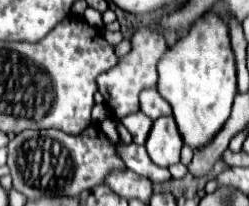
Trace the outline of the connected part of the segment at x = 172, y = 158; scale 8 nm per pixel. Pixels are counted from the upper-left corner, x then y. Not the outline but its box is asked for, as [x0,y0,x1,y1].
[147,116,181,166]

